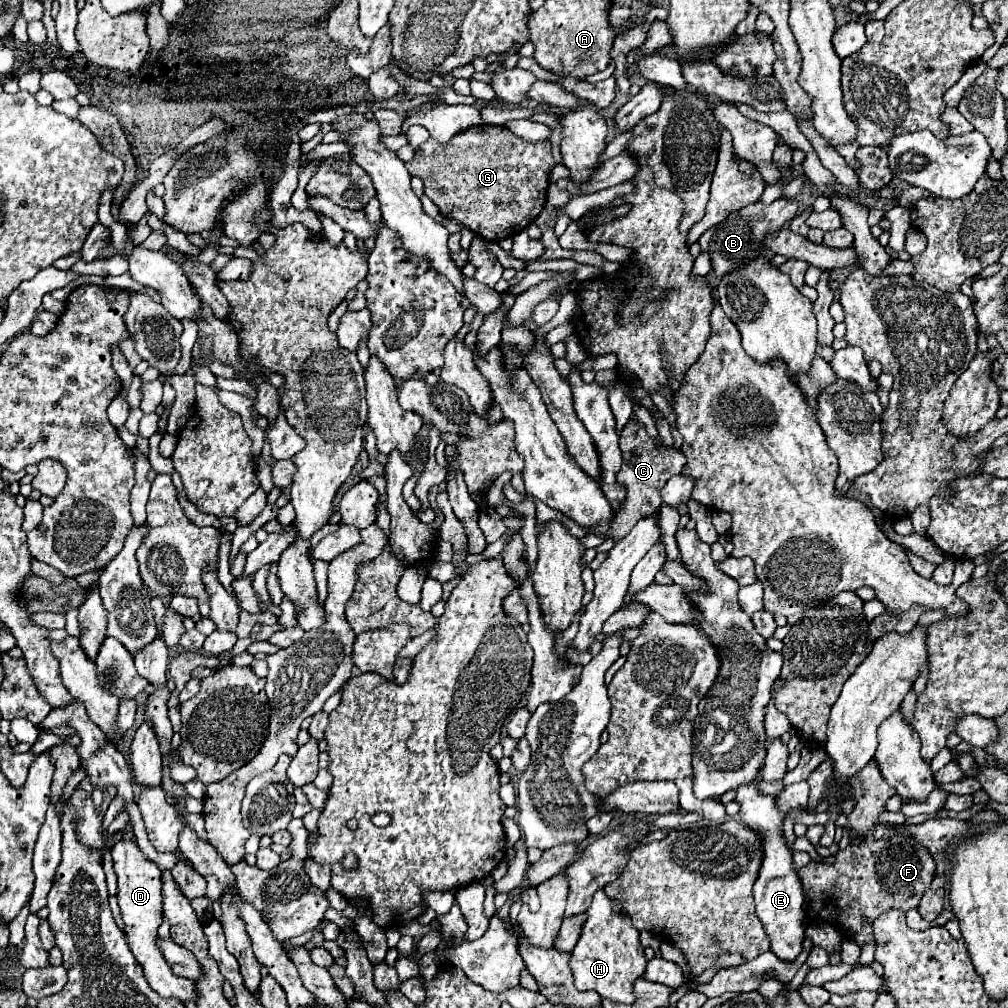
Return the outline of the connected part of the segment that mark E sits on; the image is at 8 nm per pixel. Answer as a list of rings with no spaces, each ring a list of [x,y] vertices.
[[[755,783],[737,787],[737,803],[741,805],[739,817],[745,825],[755,829],[763,839],[763,865],[759,871],[759,879],[755,883],[755,905],[757,905],[757,917],[763,923],[765,933],[771,939],[771,951],[787,963],[793,963],[797,955],[803,951],[803,939],[805,939],[805,897],[801,881],[793,869],[793,853],[789,851],[785,837],[783,837],[783,813],[775,805],[775,797],[761,795],[755,789]]]

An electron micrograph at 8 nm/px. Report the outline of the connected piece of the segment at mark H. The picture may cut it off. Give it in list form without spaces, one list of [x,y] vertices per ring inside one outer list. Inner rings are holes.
[[[605,891],[593,895],[583,935],[571,953],[571,971],[579,991],[597,991],[603,999],[629,1005],[635,1003],[633,983],[645,973],[647,959],[639,941],[639,931],[631,925],[631,919],[623,913],[613,913],[611,907],[613,903]]]

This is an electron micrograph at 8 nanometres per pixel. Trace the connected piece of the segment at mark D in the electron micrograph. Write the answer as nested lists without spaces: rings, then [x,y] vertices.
[[[125,835],[121,837],[119,843],[115,843],[113,851],[113,867],[119,879],[119,907],[121,907],[121,919],[123,919],[123,933],[127,939],[127,945],[131,947],[131,953],[135,955],[135,959],[139,961],[139,965],[145,971],[147,983],[161,995],[161,997],[175,997],[179,1001],[185,999],[197,999],[197,991],[195,991],[195,981],[193,979],[183,979],[183,977],[175,977],[169,969],[169,965],[165,963],[159,947],[155,945],[157,939],[157,927],[161,923],[161,913],[163,913],[163,897],[161,897],[161,871],[157,869],[157,865],[153,861],[149,861],[141,849],[137,847],[137,843],[133,841],[133,835]]]

